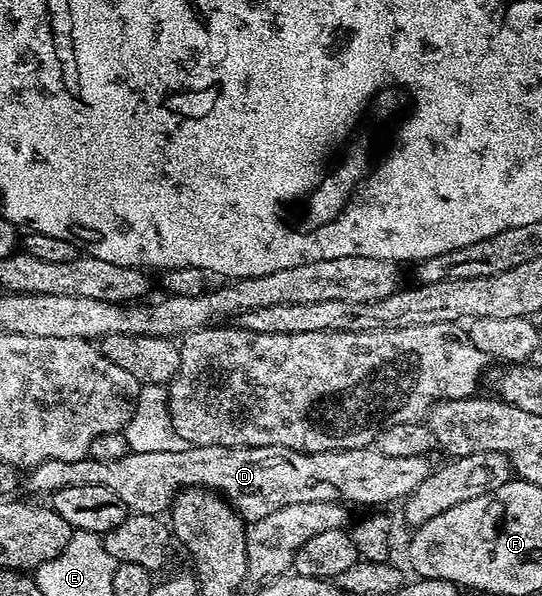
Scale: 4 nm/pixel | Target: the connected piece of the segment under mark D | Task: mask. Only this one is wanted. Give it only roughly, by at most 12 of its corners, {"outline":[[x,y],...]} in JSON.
{"outline":[[185,446],[43,460],[33,494],[95,484],[161,516],[215,490],[246,523],[291,504],[381,508],[435,469],[373,446]]}

